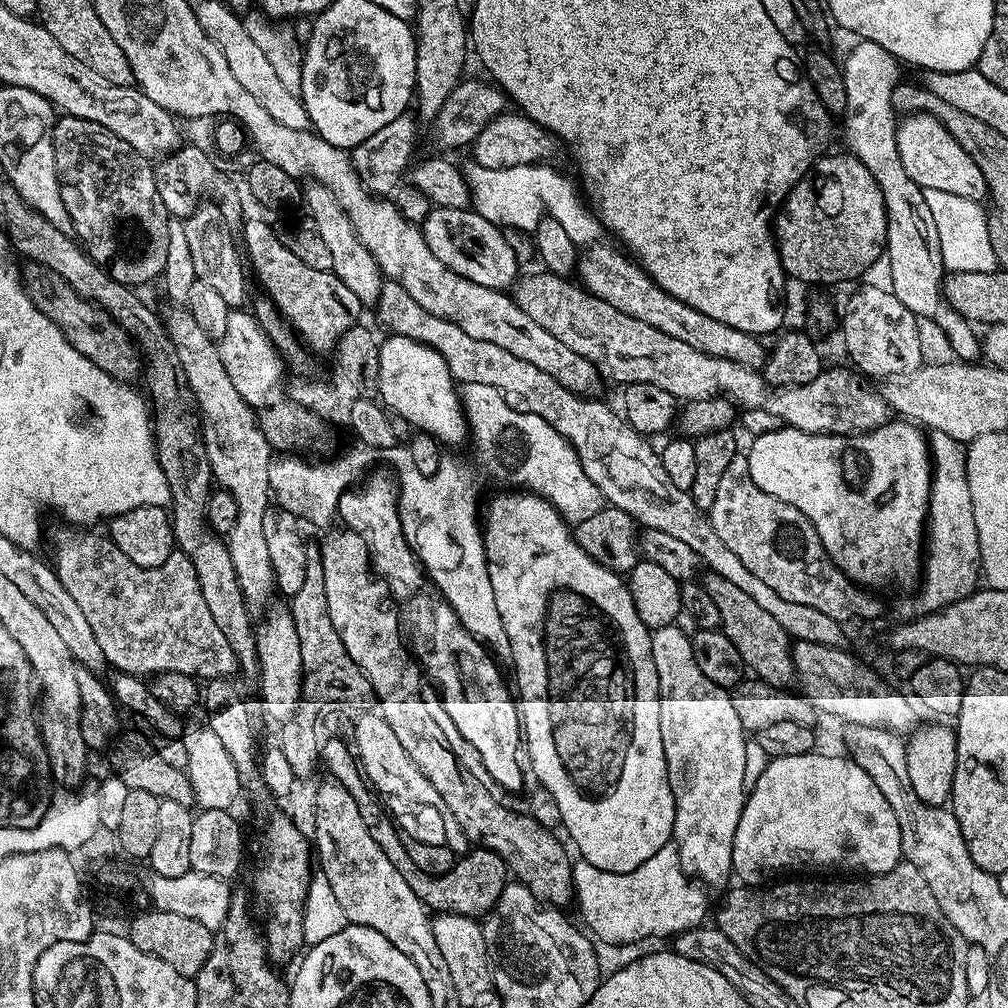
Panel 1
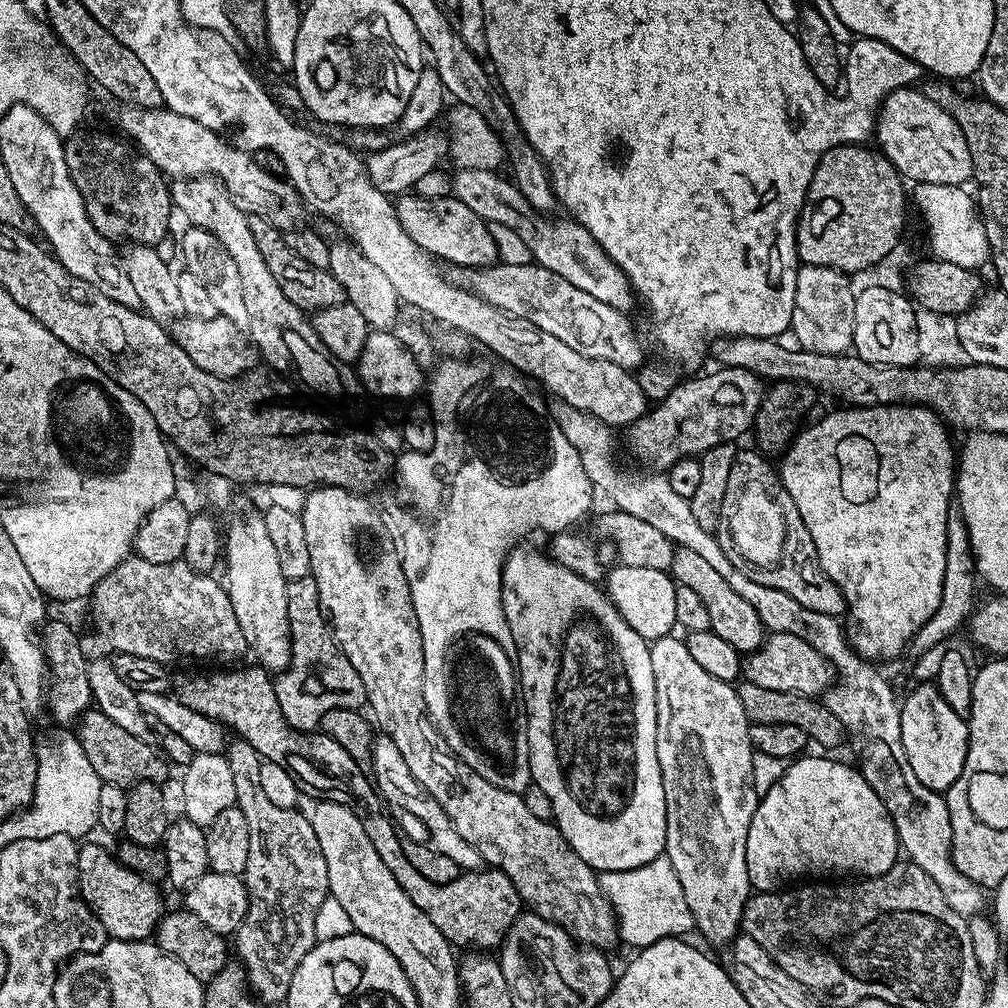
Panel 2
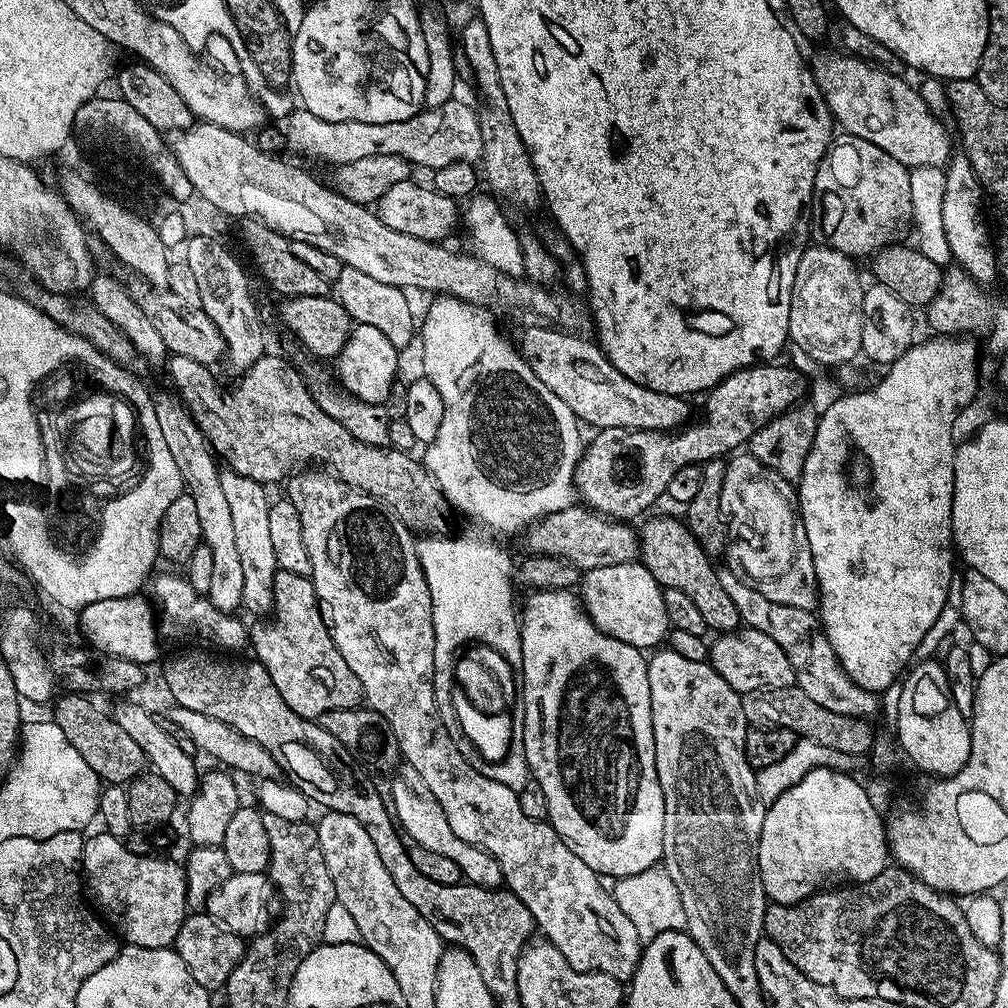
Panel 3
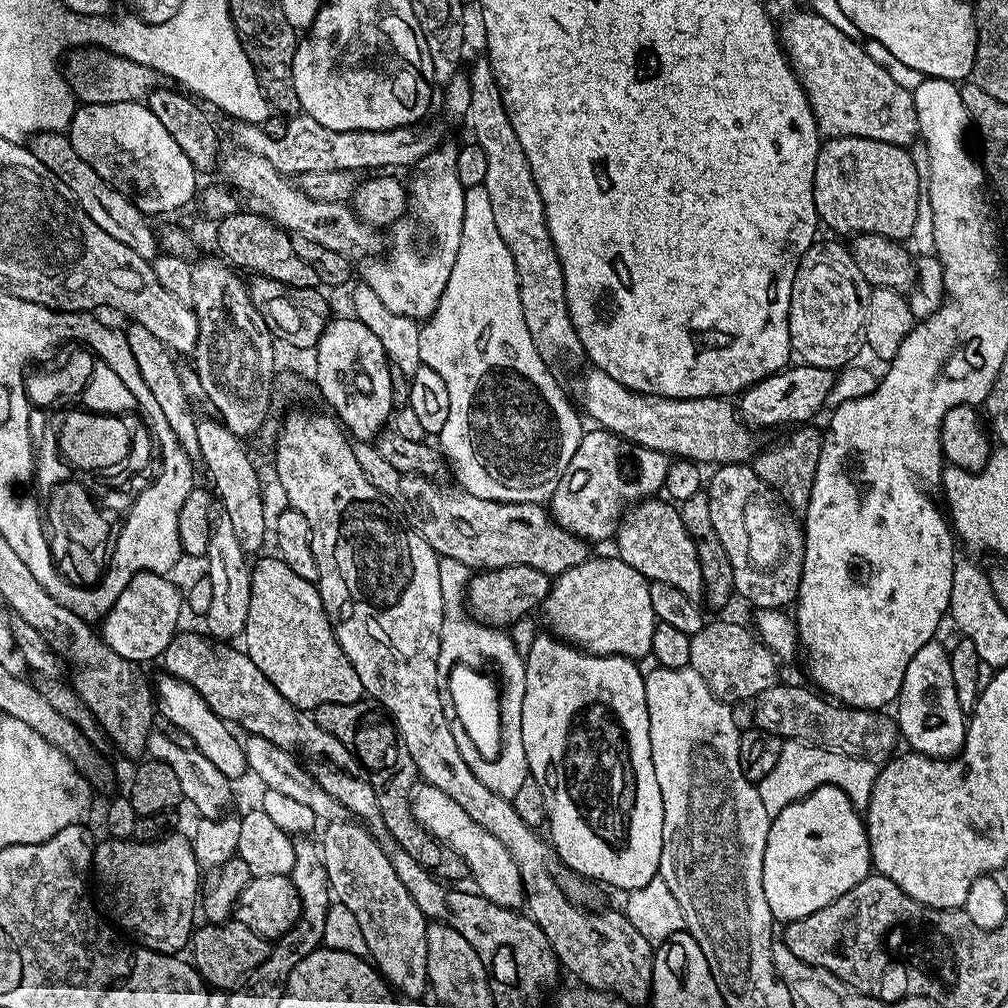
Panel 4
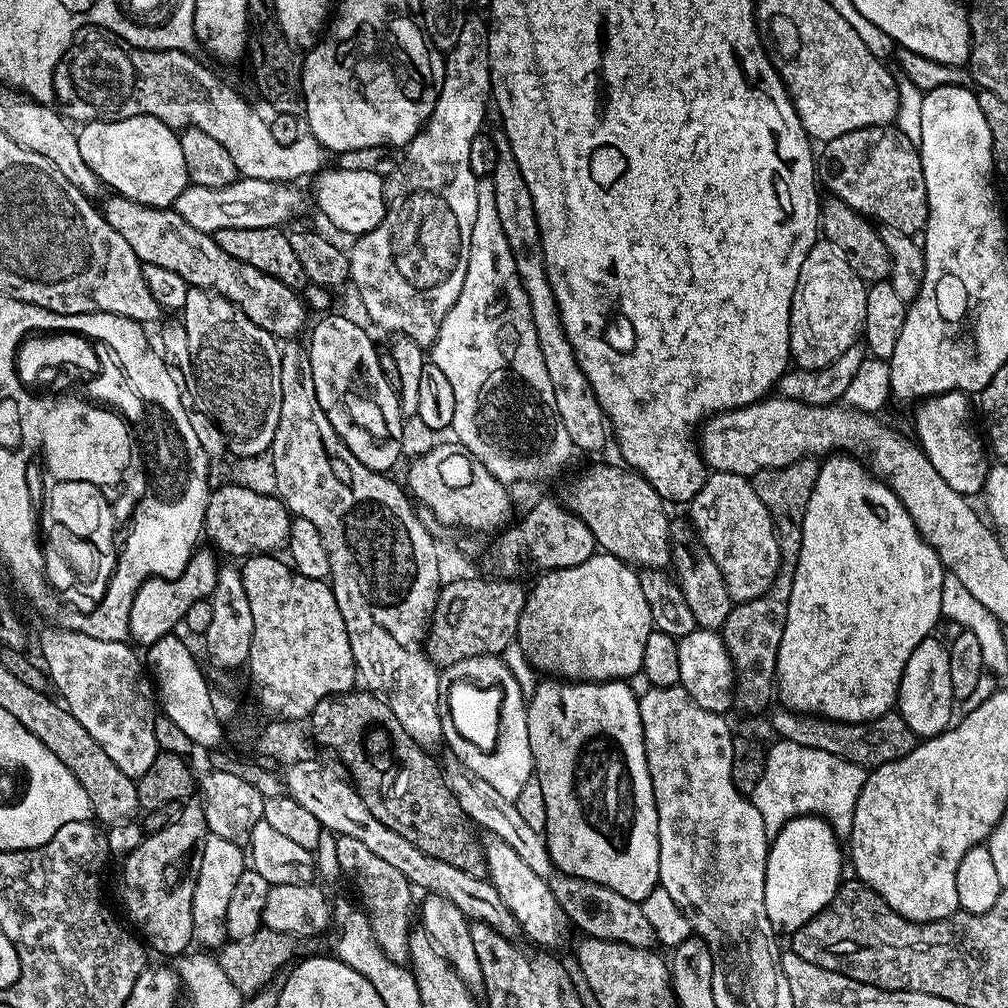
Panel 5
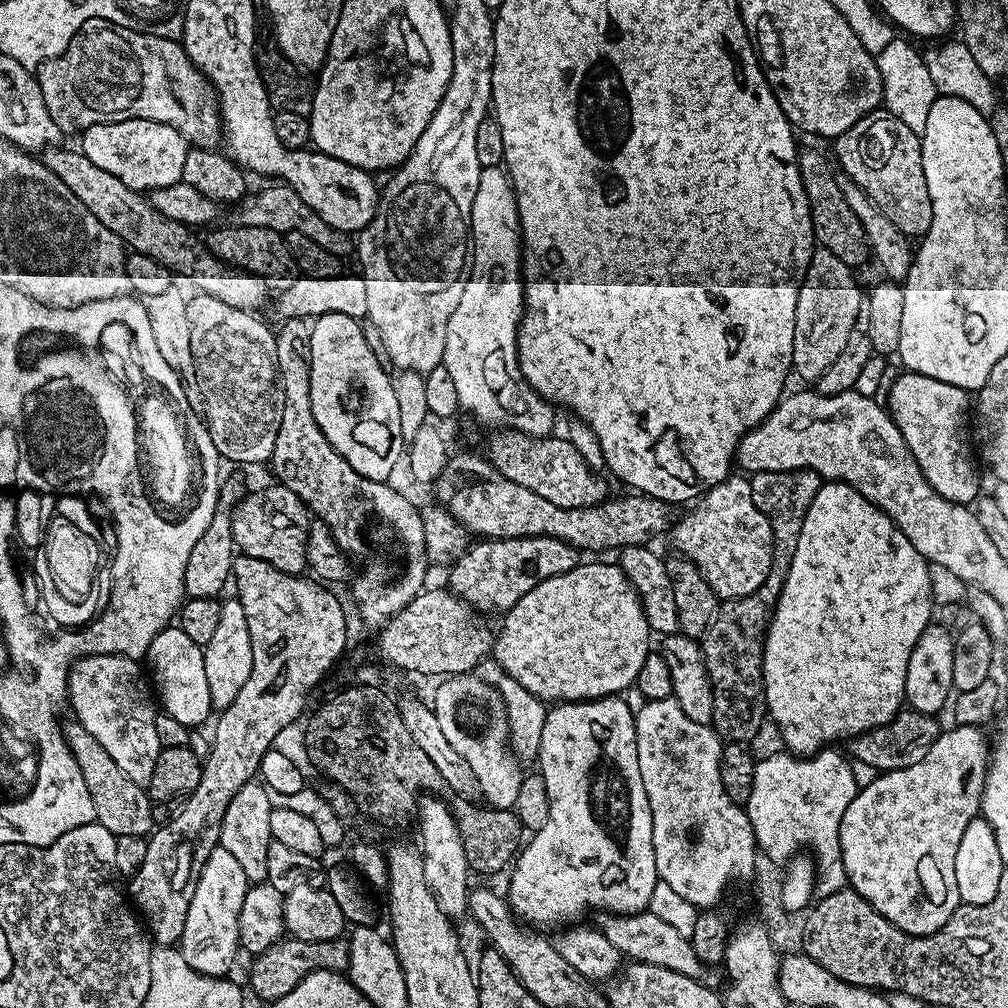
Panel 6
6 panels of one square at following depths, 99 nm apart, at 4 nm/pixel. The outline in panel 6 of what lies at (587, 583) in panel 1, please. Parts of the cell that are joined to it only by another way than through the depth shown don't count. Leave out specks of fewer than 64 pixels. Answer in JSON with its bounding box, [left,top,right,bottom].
[506,695,658,926]

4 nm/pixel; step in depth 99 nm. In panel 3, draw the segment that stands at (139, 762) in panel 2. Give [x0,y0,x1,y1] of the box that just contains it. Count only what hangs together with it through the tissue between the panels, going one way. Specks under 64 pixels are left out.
[54,692,146,785]

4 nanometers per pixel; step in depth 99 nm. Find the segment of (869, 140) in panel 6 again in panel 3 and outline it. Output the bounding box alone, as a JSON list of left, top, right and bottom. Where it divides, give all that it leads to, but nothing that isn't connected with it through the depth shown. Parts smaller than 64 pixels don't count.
[814,134,913,258]

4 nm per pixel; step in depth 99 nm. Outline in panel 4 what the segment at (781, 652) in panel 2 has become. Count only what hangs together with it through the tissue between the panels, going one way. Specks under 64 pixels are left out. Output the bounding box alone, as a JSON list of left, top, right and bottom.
[689,620,778,702]

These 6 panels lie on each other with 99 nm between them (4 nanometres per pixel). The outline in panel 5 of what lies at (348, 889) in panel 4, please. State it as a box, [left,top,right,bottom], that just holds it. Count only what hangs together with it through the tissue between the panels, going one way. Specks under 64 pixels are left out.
[337,835,414,965]

